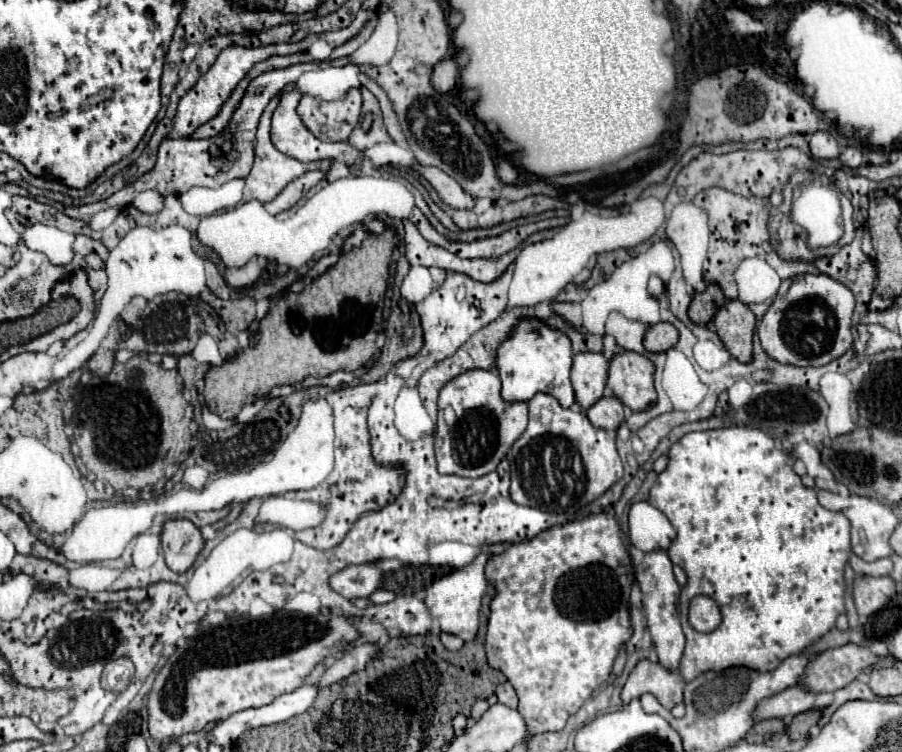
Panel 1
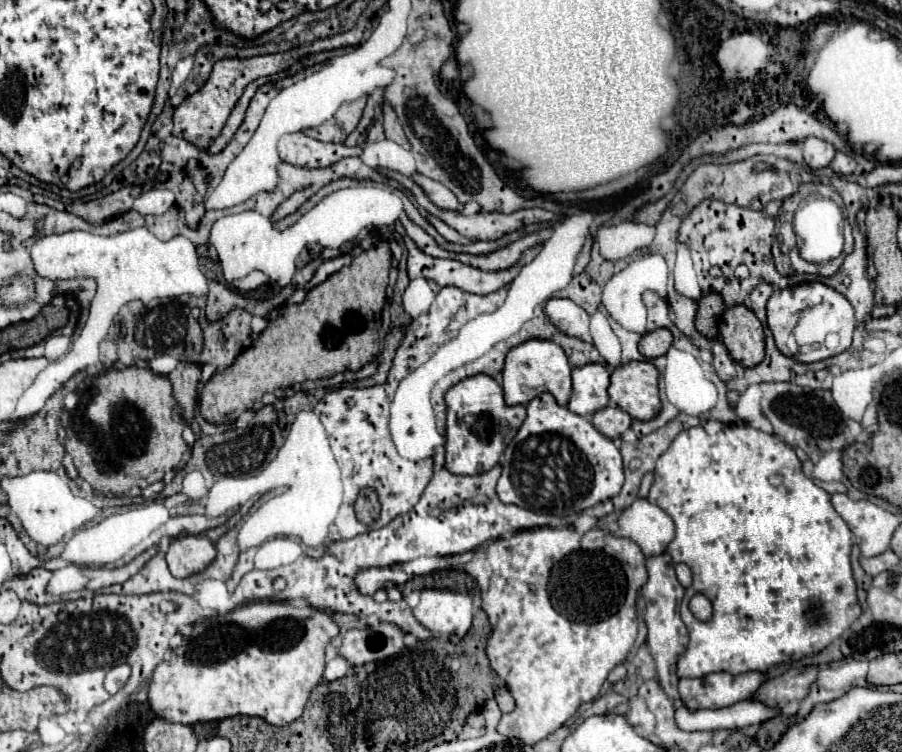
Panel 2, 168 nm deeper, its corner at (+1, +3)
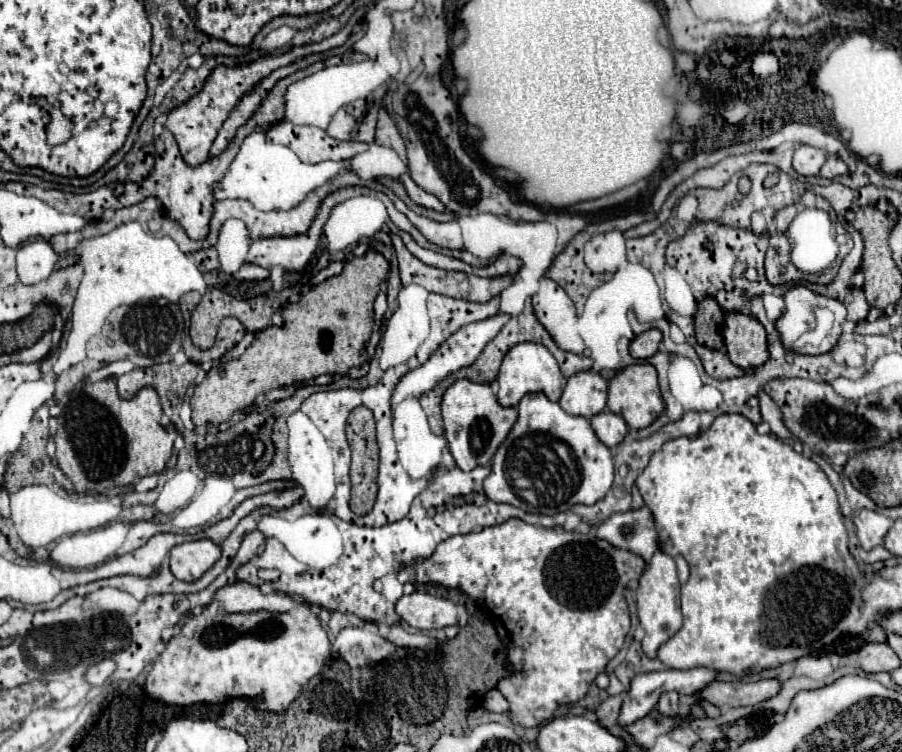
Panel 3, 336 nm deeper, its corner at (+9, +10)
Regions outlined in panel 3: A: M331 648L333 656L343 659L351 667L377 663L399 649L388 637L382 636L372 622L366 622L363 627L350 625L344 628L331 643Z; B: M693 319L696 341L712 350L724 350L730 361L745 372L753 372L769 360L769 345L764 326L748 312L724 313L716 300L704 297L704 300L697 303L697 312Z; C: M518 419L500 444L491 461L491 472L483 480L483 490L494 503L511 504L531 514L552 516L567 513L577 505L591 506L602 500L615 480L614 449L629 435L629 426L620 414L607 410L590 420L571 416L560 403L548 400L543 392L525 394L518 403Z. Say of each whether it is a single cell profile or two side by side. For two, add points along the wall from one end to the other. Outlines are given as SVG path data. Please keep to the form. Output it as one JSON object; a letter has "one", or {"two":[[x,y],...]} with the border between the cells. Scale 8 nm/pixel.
{"A":"one","B":{"two":[[725,313],[721,328],[724,349]]},"C":{"two":[[589,420],[595,435],[613,450]]}}

